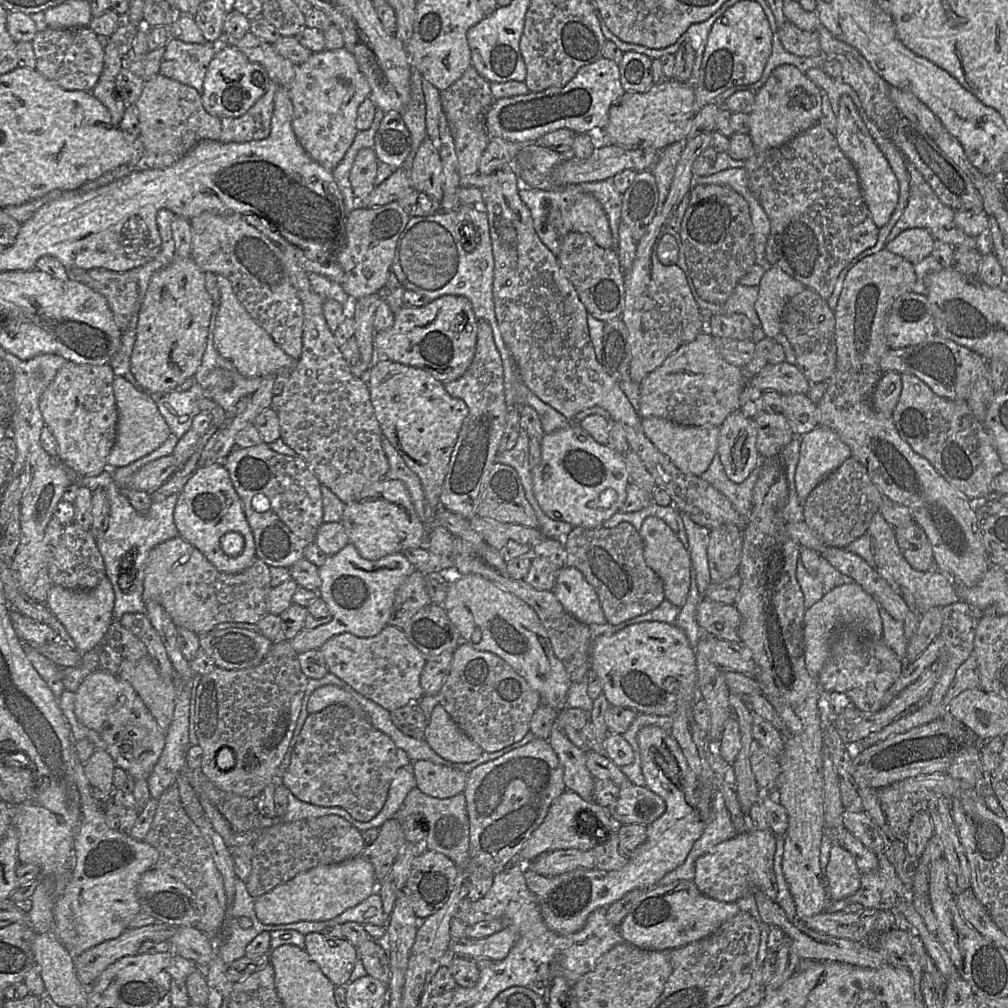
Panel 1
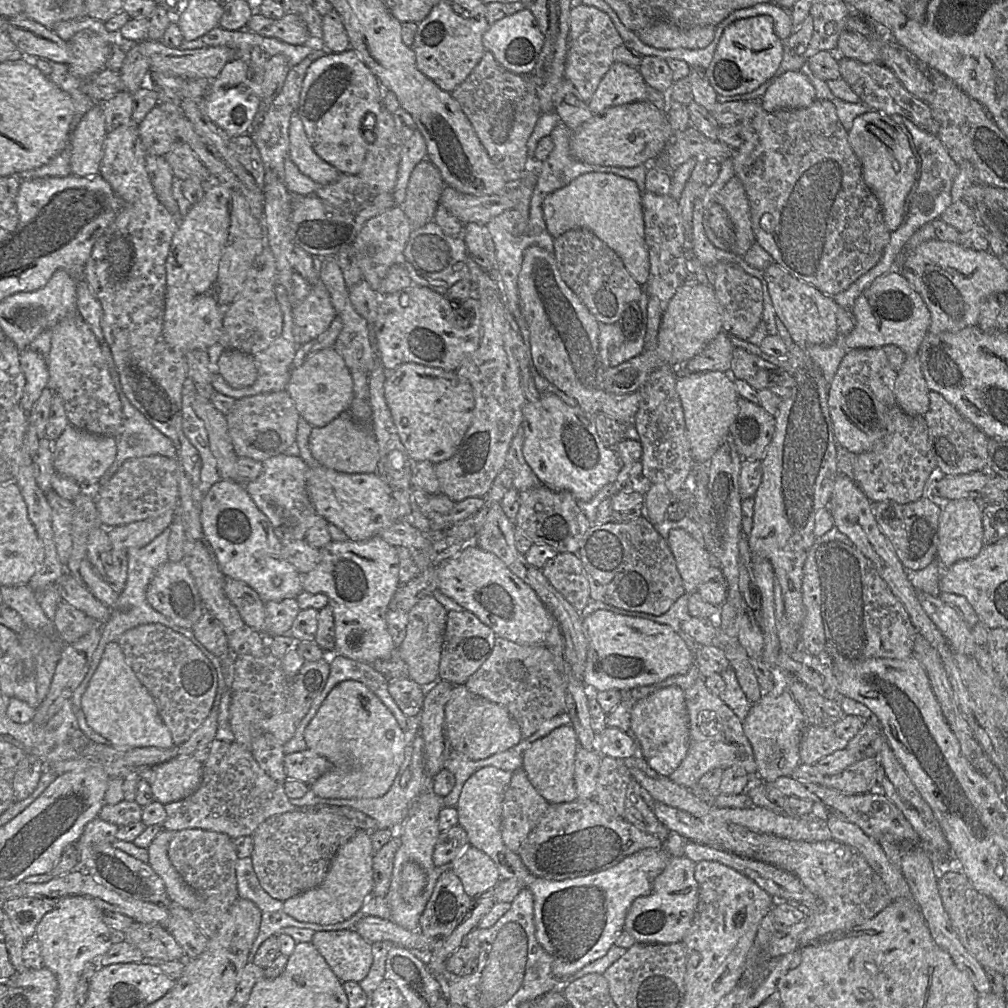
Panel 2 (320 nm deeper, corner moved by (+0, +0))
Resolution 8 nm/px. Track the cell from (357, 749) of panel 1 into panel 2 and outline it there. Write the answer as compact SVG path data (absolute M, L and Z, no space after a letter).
M310 749L285 754L283 761L287 779L301 781L309 787L332 767L328 760Z

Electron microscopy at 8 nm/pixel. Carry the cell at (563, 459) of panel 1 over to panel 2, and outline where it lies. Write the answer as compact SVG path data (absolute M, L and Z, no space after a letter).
M543 394L537 402L525 402L522 418L523 456L542 485L553 491L568 491L578 502L587 502L604 486L614 483L622 467L621 461L614 448L602 443L595 428L594 415L586 413L578 405L567 405L554 394Z

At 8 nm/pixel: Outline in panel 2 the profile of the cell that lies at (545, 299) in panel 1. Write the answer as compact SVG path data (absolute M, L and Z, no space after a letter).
M535 245L529 246L523 254L517 288L522 315L529 329L532 365L548 382L574 398L586 413L594 416L600 413L607 392L603 380L605 369L599 352L599 323L560 276L554 254Z

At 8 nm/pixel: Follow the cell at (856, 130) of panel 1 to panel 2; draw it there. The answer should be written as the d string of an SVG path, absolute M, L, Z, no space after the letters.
M870 111L857 116L848 131L848 141L862 165L866 185L878 198L885 225L890 232L895 231L904 218L904 205L916 181L917 160L910 147L908 136L892 120L878 111Z

